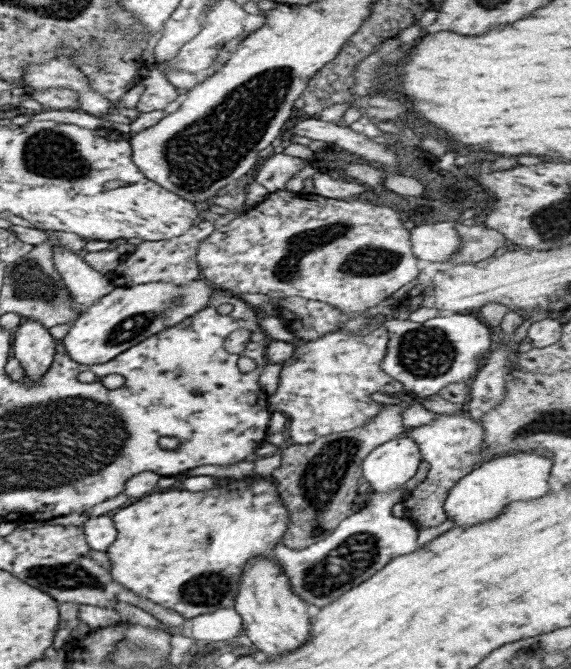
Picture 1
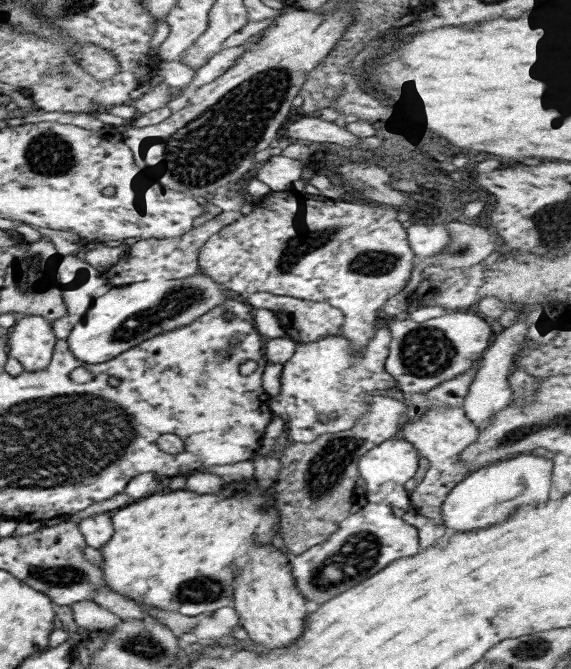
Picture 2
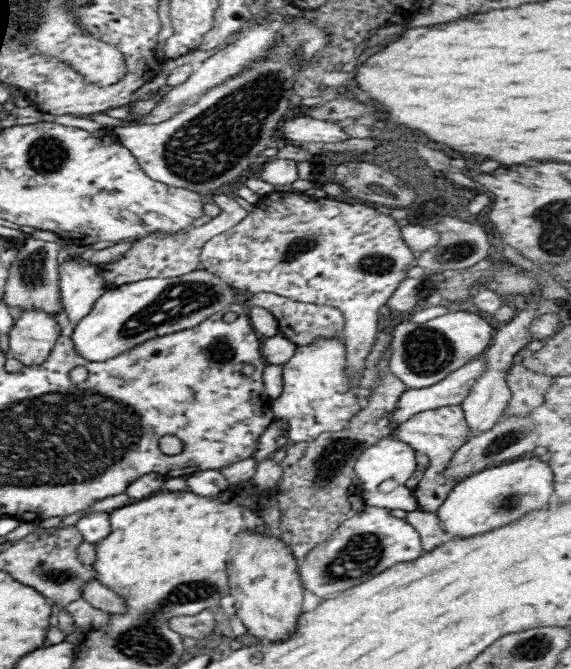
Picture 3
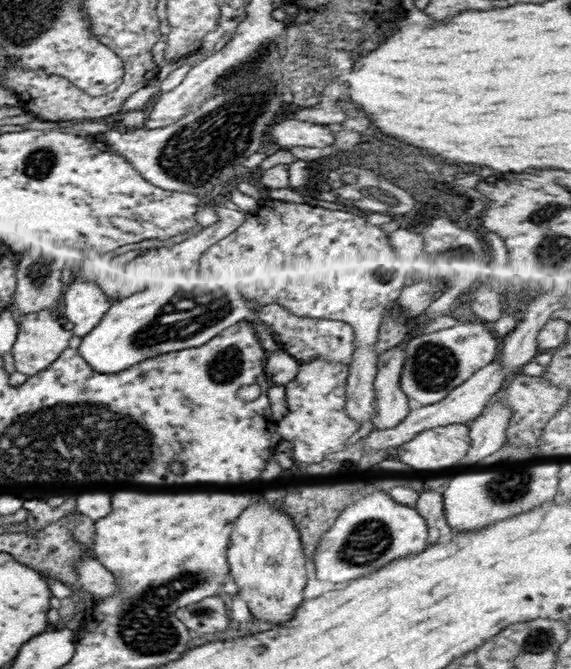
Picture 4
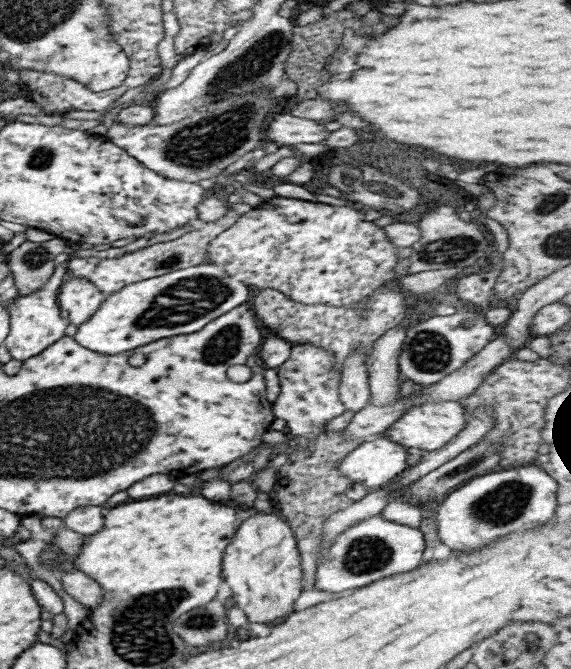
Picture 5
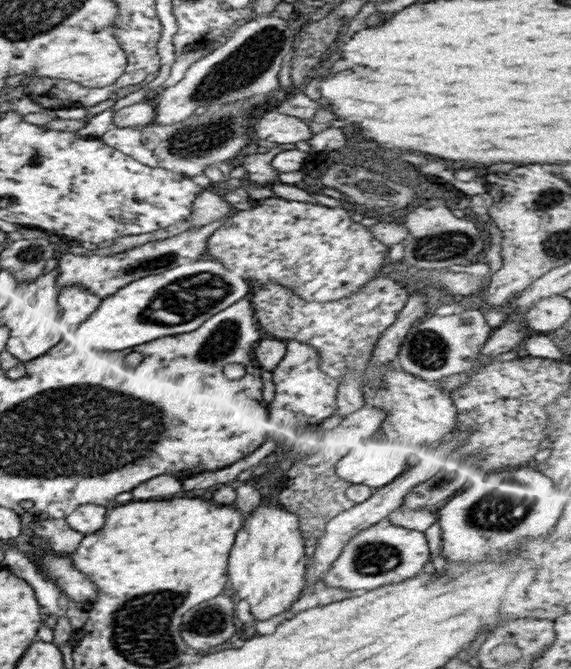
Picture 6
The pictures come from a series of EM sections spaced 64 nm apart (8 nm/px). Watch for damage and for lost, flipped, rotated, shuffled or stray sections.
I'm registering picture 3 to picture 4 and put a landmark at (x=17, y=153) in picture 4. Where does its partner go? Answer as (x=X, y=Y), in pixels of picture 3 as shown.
(x=22, y=146)

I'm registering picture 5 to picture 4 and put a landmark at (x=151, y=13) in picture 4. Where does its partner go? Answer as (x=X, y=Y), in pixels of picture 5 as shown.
(x=156, y=10)

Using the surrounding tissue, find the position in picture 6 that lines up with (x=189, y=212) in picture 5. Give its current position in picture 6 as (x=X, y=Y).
(x=185, y=210)

